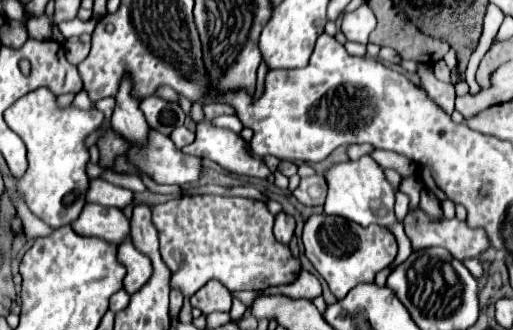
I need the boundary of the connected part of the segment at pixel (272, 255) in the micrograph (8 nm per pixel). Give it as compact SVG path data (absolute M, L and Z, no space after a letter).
M184 195L184 197L178 197L178 199L172 199L168 203L162 203L162 205L154 205L152 207L152 221L158 229L158 235L160 235L160 253L162 253L162 259L164 263L168 265L172 277L170 277L170 287L172 289L178 289L184 297L192 297L202 285L206 285L210 279L218 279L222 281L230 291L262 291L262 289L268 289L272 285L282 285L282 283L292 283L292 279L296 279L296 275L300 273L300 263L298 259L294 259L290 255L290 249L284 247L282 243L278 243L274 239L274 233L272 233L272 227L274 227L274 219L276 215L272 215L266 207L266 203L262 201L252 201L252 199L242 199L242 197L222 197L222 195Z

